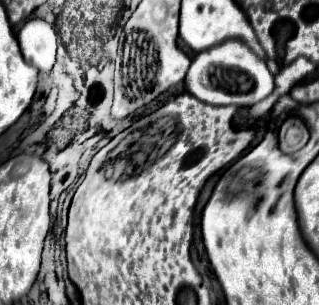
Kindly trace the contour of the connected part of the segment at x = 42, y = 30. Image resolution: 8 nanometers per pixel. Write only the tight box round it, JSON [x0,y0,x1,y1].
[18,19,58,73]

